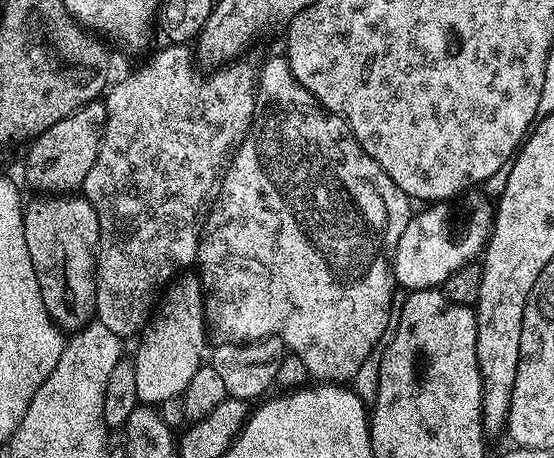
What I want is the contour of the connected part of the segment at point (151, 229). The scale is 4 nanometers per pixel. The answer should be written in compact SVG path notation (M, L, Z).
M164 45L164 48L145 67L140 68L133 75L126 76L121 83L113 82L107 88L106 98L103 100L106 105L106 121L104 122L104 130L100 132L98 157L90 169L90 173L86 173L82 195L83 198L90 201L94 213L98 213L100 242L96 256L95 318L102 325L106 325L106 329L110 329L110 333L121 337L127 337L127 335L139 336L154 311L154 304L157 302L158 292L161 288L170 279L195 264L198 242L198 216L201 214L200 205L203 203L204 198L206 198L205 201L209 198L210 192L217 184L218 176L233 150L234 144L241 138L242 132L252 121L252 113L256 104L256 77L258 71L255 66L252 68L250 64L244 62L237 61L223 66L221 69L213 70L206 79L199 79L192 69L192 67L194 68L194 59L187 46Z

